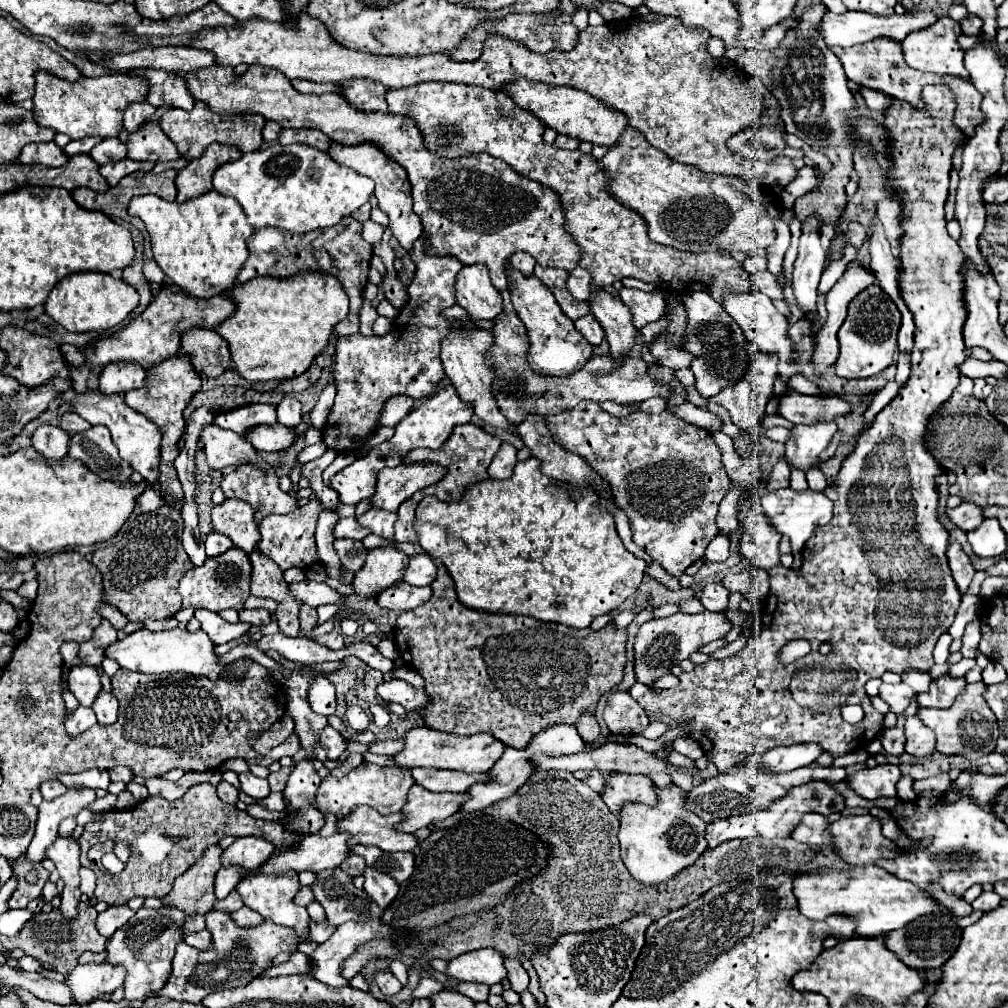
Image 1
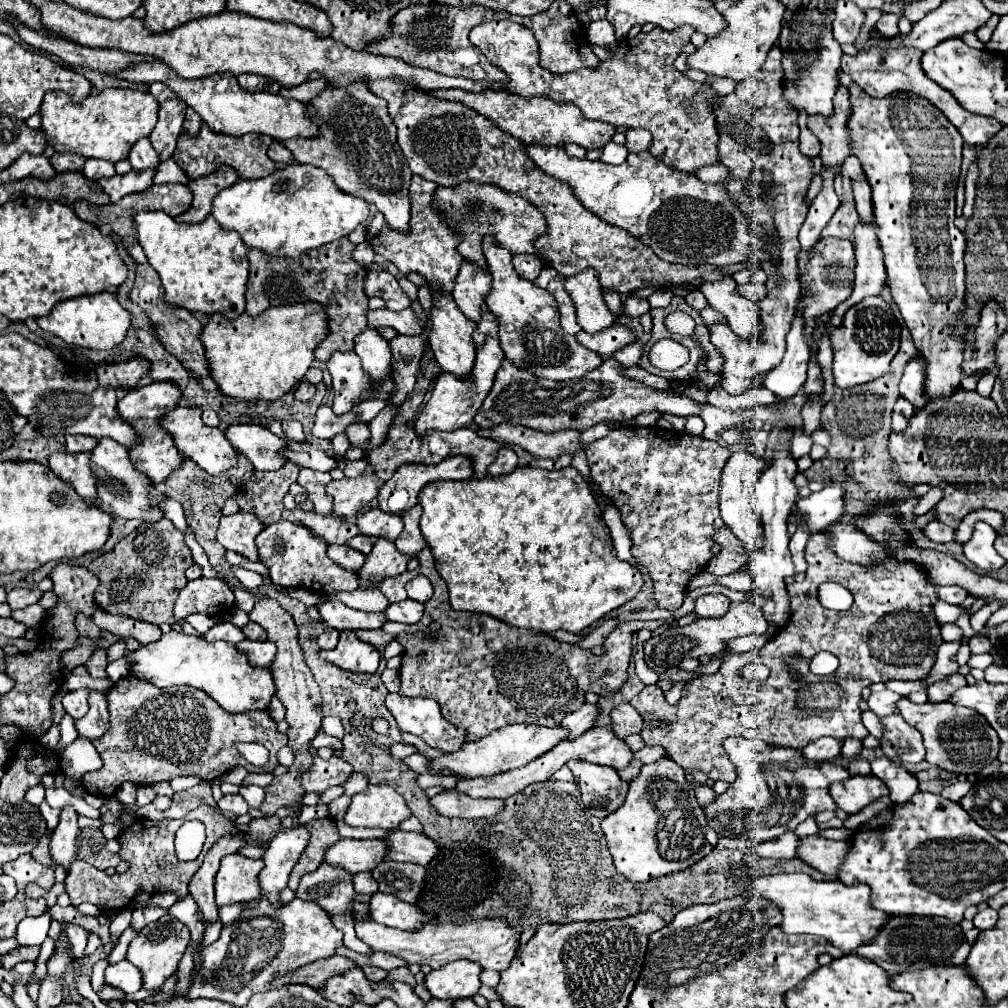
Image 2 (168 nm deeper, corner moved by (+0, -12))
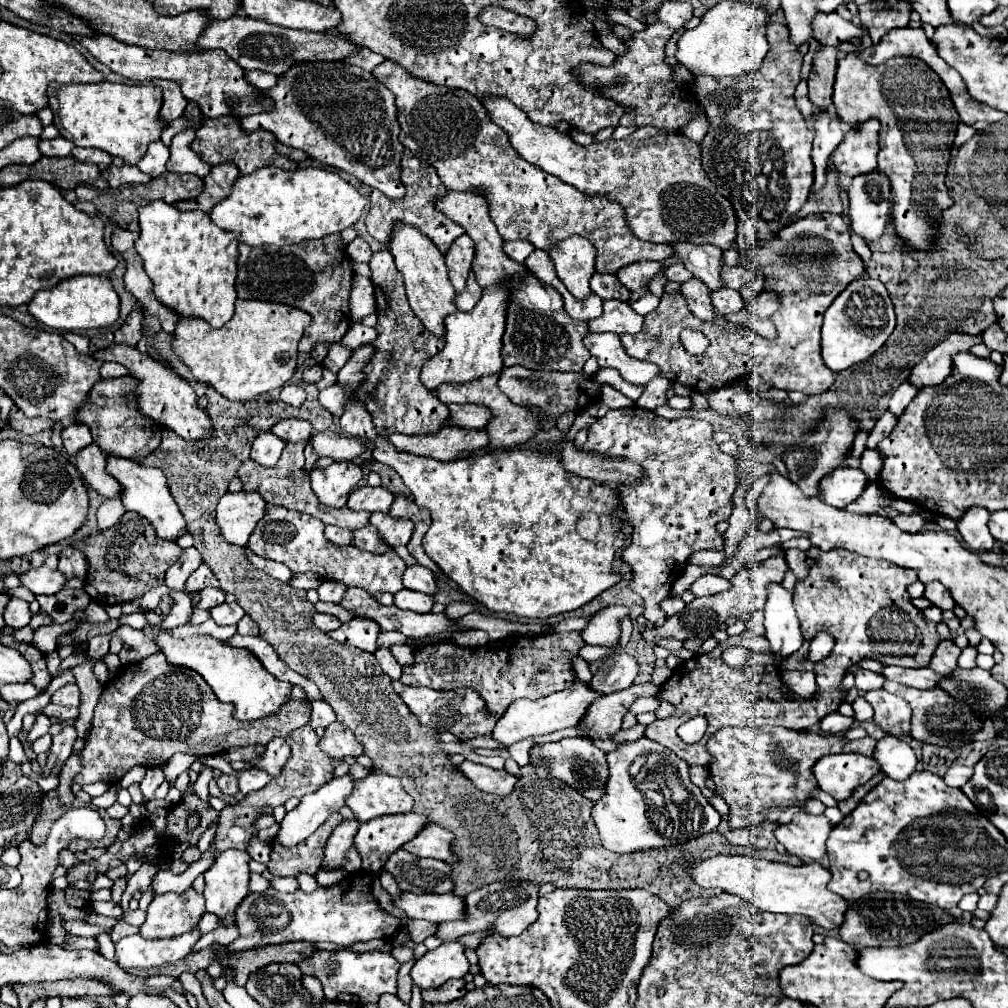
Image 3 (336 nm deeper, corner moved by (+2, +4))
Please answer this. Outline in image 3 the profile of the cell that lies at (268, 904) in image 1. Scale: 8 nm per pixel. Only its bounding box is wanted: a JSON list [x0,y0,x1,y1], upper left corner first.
[276,774,356,846]

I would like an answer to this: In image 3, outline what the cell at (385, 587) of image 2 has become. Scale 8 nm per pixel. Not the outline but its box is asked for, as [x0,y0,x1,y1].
[248,506,406,596]

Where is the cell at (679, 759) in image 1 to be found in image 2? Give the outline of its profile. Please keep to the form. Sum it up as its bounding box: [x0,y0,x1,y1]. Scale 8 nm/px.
[690,782,714,806]

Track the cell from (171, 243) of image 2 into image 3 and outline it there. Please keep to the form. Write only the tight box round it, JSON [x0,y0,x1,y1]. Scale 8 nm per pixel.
[136,200,236,328]

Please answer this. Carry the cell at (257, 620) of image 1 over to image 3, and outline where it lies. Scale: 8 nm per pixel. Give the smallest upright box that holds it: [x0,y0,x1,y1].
[236,616,258,636]

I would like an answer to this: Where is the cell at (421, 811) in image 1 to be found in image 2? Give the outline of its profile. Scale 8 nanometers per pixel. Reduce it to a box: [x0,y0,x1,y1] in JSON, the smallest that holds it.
[430,790,504,818]

